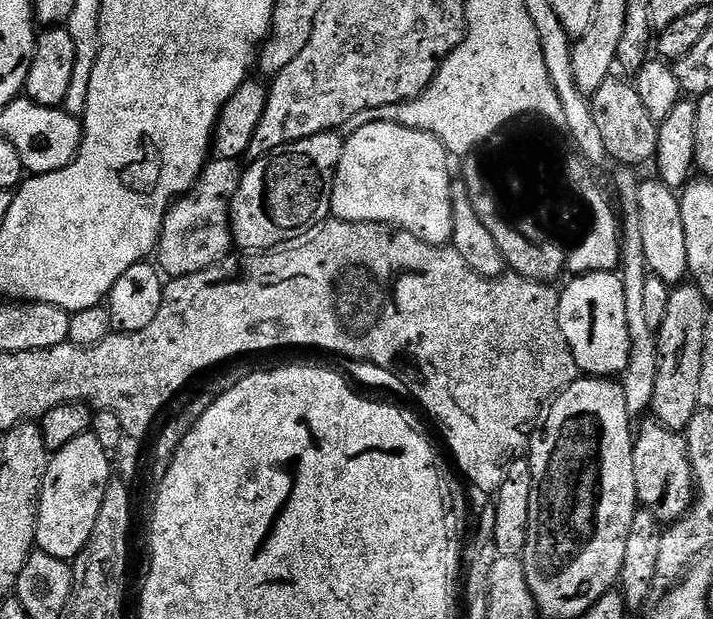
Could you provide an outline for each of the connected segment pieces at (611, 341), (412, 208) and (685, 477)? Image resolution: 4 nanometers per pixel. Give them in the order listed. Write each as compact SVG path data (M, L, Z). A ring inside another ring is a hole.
M587 272L585 276L569 279L564 292L559 293L558 322L562 338L574 354L577 369L588 378L616 378L626 370L630 362L630 326L626 326L626 294L624 281L616 272Z
M397 124L362 126L362 130L358 130L354 135L344 140L342 158L336 167L336 181L332 187L332 216L335 219L343 220L346 224L390 224L414 234L418 239L425 240L428 244L447 245L452 238L452 185L454 183L454 177L448 173L448 160L450 161L450 153L444 149L444 143L429 132L398 126Z
M648 418L644 422L641 428L639 425L632 446L636 499L639 507L654 514L661 525L671 526L691 510L696 494L696 480L692 477L688 446L681 433L663 428L656 419Z

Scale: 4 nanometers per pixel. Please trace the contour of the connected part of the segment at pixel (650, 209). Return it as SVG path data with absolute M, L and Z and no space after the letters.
M651 178L639 185L638 214L642 226L642 254L646 254L648 271L651 275L662 278L670 286L685 283L688 276L686 262L686 230L682 230L682 210L679 195L667 188L658 178Z

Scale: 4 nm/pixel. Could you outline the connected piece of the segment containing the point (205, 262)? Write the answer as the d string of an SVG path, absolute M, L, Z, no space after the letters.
M211 159L196 184L184 196L173 201L164 216L160 243L157 245L156 259L159 269L171 279L194 274L219 264L225 259L231 248L232 231L229 222L229 210L234 194L240 185L241 163L232 159Z

